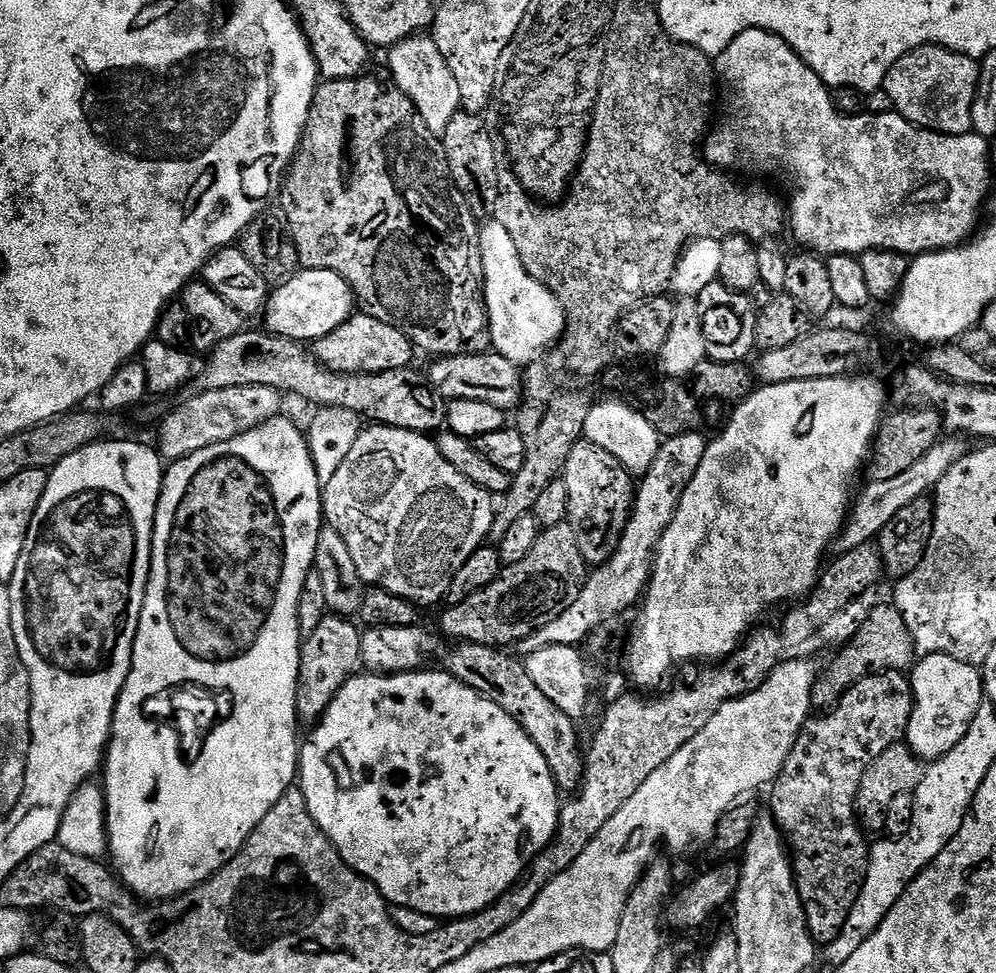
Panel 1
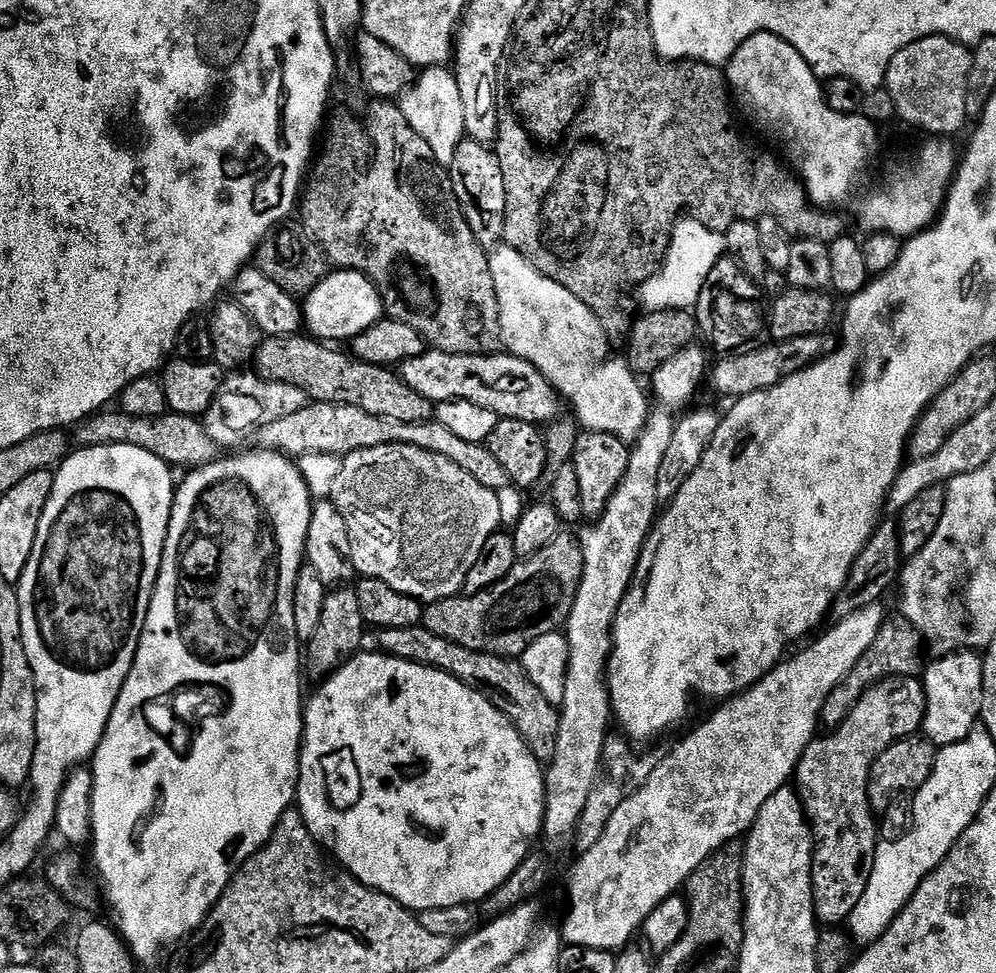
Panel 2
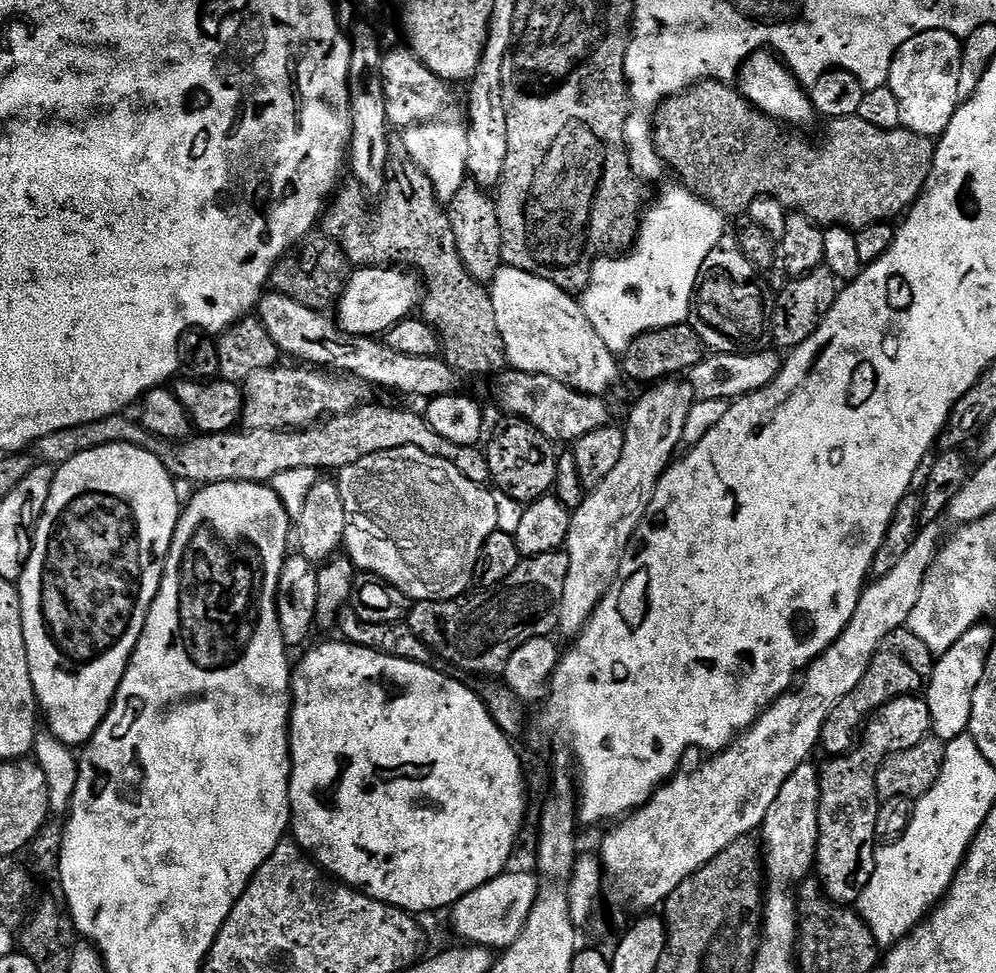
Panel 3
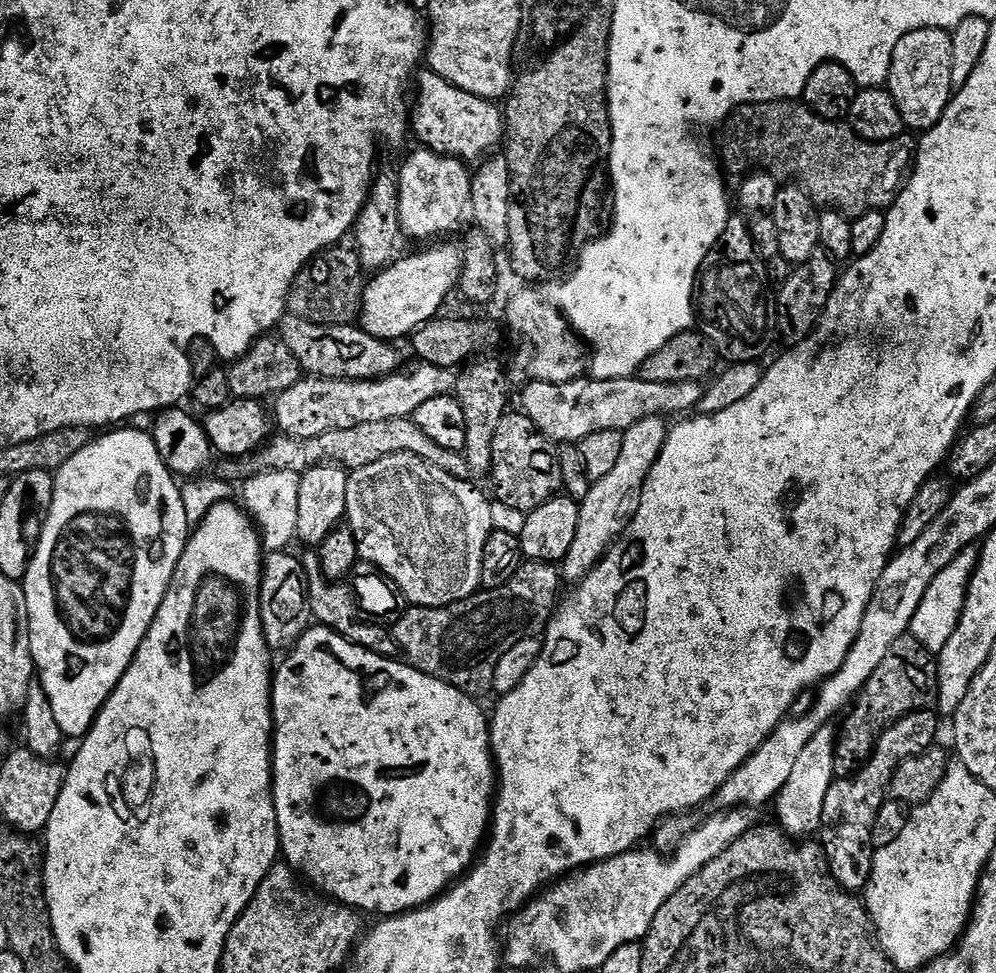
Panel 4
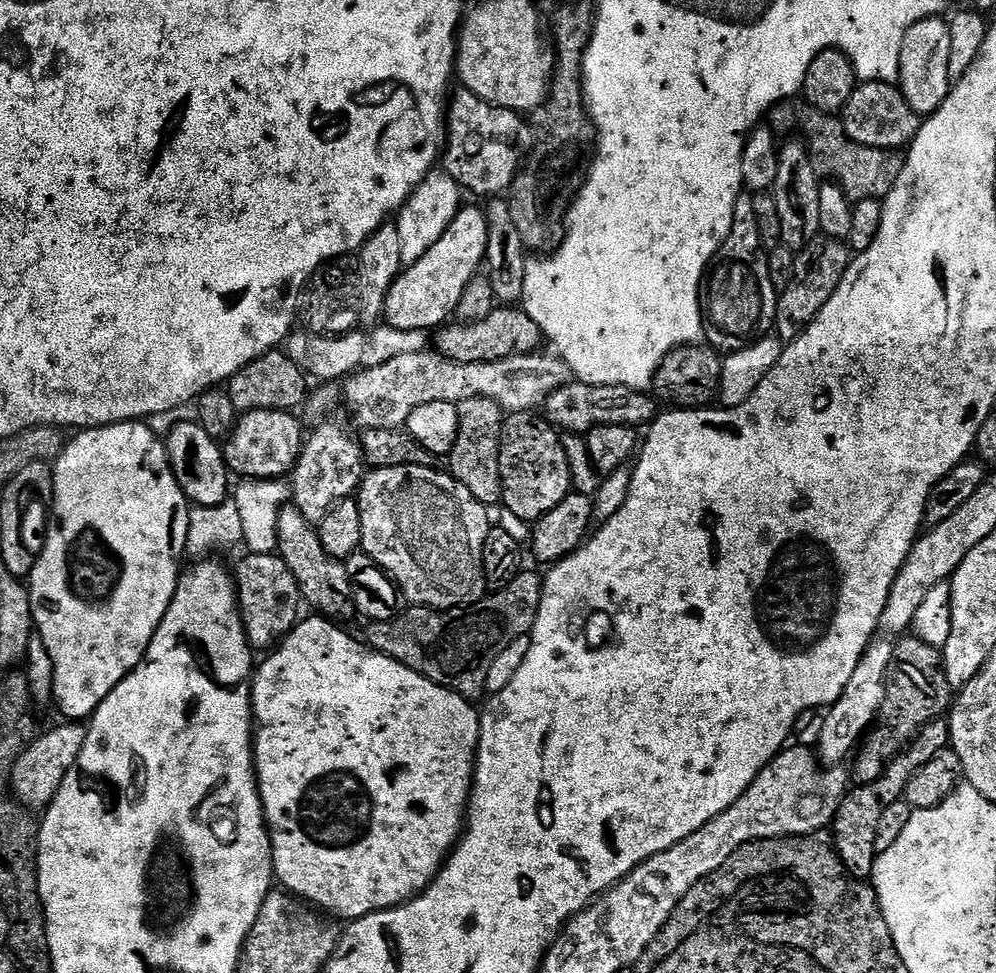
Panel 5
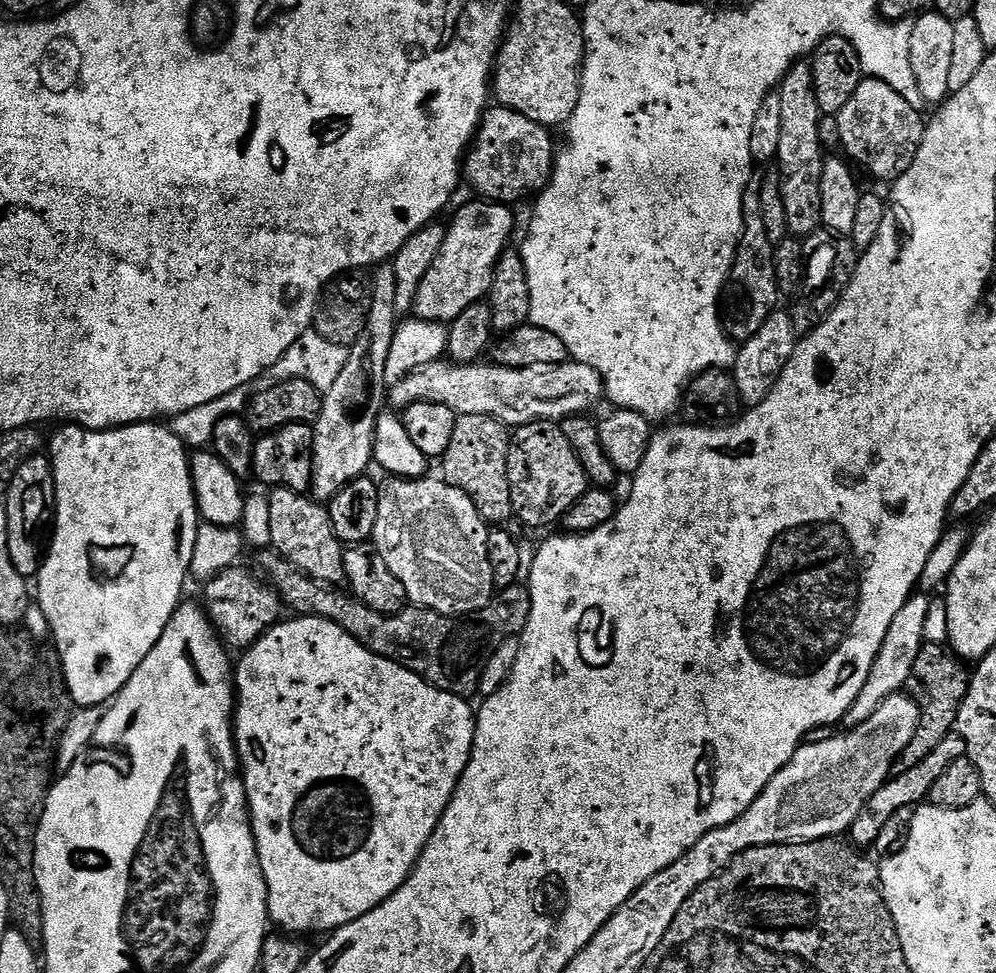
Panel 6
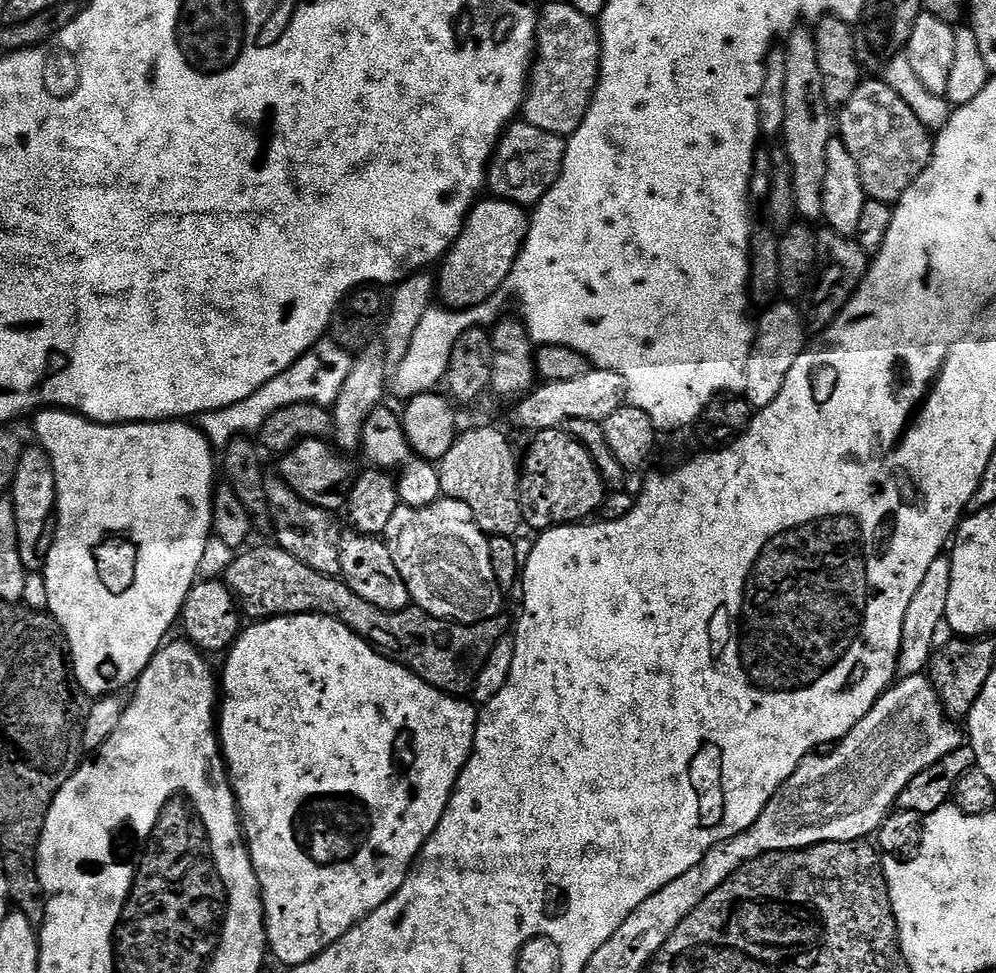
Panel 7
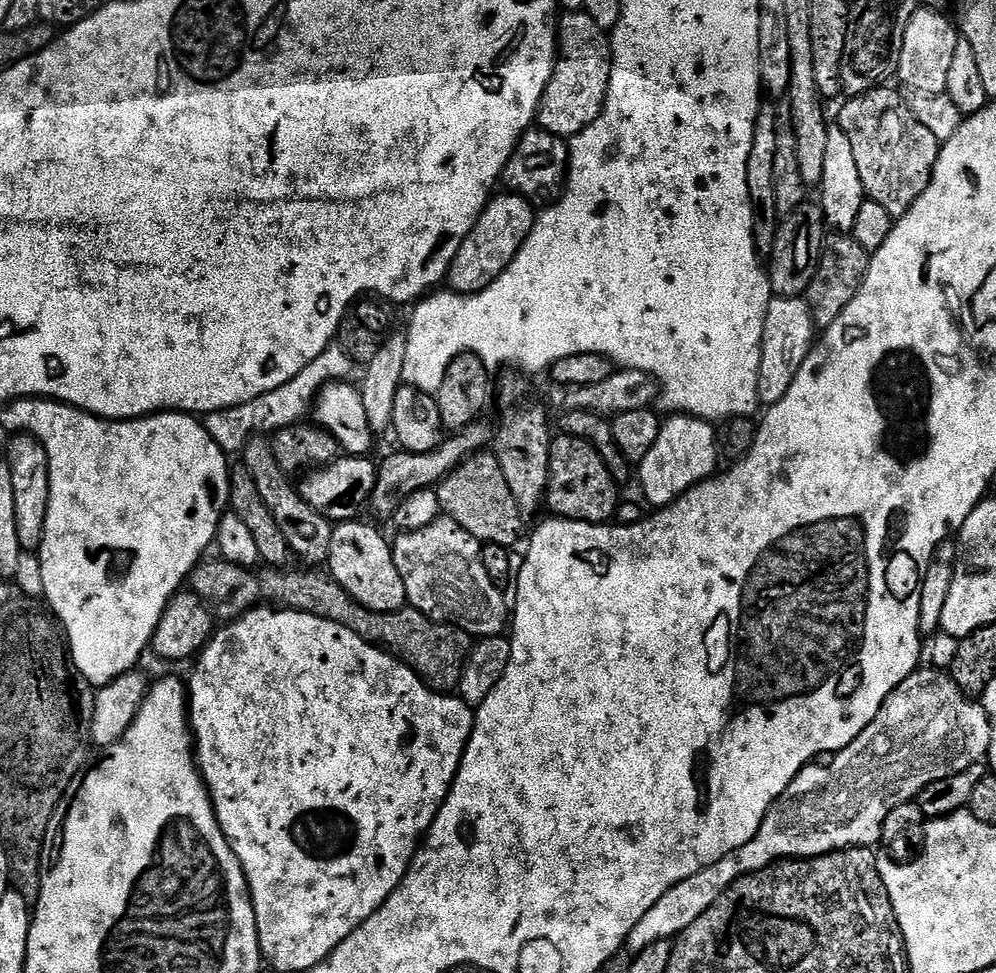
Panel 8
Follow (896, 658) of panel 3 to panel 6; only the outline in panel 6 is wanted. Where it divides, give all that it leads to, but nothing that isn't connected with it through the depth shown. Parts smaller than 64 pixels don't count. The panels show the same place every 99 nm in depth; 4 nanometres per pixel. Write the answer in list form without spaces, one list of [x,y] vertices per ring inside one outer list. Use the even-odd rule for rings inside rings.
[[[925,643],[924,649],[918,654],[918,662],[910,674],[906,685],[907,695],[911,696],[920,707],[920,725],[916,736],[905,750],[903,759],[917,764],[926,758],[947,736],[953,735],[956,719],[960,713],[962,702],[968,693],[970,683],[970,672],[965,661],[961,660],[951,647],[944,644]]]

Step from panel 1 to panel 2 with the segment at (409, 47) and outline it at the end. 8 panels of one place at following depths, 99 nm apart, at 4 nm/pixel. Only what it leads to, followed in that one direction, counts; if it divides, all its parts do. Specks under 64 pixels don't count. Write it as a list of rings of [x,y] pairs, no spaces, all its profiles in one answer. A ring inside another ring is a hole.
[[[447,67],[425,68],[415,77],[414,83],[398,100],[399,108],[410,126],[434,150],[434,158],[441,166],[454,161],[455,151],[466,140],[462,118],[462,94],[458,94],[458,82]]]

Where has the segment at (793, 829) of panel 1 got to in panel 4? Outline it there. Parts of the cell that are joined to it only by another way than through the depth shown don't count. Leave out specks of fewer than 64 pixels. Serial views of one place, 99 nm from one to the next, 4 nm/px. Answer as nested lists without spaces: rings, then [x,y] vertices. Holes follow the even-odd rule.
[[[911,712],[894,722],[881,734],[880,741],[872,752],[872,759],[850,778],[833,780],[826,794],[818,840],[824,846],[834,878],[850,893],[863,893],[872,877],[874,818],[878,818],[878,810],[882,810],[889,795],[895,771],[904,760],[921,756],[937,743],[936,735],[940,732],[941,717],[933,712]]]

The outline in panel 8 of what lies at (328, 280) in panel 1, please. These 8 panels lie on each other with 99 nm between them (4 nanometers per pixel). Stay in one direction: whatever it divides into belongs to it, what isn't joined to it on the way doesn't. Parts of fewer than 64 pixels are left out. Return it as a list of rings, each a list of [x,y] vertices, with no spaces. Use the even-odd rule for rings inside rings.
[[[503,195],[488,201],[466,242],[462,242],[458,254],[454,254],[454,262],[446,277],[447,287],[451,291],[461,292],[464,296],[475,296],[477,292],[486,290],[486,286],[490,286],[490,282],[498,279],[510,266],[510,262],[514,262],[518,250],[522,250],[537,213],[532,212],[533,205],[524,197]]]

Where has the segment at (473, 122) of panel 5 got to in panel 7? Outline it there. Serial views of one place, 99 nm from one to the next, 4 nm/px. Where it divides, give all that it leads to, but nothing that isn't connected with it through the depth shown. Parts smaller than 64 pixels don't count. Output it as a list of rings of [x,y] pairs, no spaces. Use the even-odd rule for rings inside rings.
[[[523,122],[509,124],[492,149],[492,158],[488,161],[487,191],[493,197],[509,200],[511,204],[521,206],[539,204],[560,177],[565,147],[565,141],[561,137],[546,130],[538,130],[538,126],[530,126]]]

